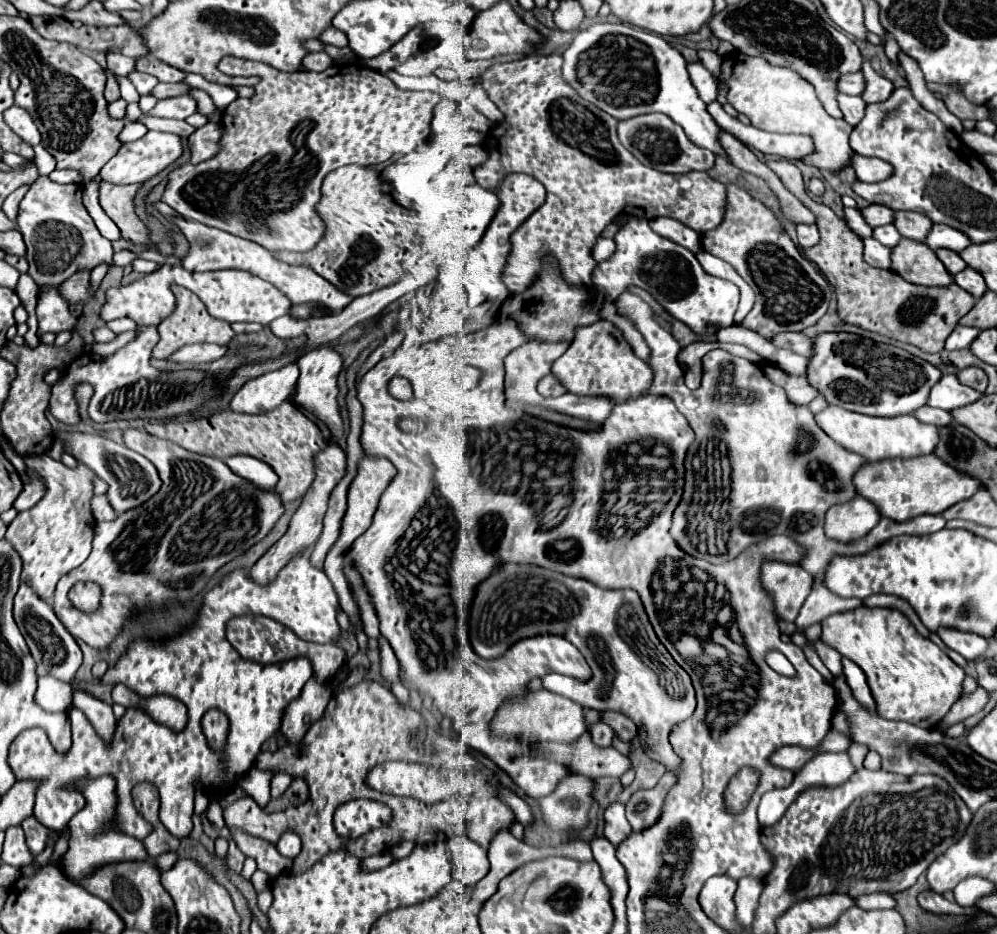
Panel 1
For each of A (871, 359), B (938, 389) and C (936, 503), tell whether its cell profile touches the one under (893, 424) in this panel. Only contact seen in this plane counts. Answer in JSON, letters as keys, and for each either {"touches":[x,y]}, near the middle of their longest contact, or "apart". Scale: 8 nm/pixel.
{"A":{"touches":[867,414]},"B":"apart","C":{"touches":[900,457]}}

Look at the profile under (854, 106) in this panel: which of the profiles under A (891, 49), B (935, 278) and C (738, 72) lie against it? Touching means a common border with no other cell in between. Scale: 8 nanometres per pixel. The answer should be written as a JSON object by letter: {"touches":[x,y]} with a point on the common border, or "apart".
{"A":"apart","B":"apart","C":{"touches":[847,122]}}

